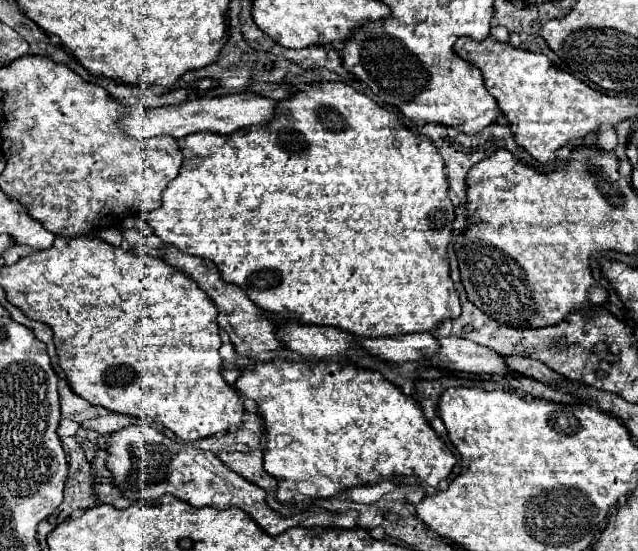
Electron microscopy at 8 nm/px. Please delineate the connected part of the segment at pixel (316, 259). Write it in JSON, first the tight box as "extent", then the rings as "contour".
{"extent":[147,82,459,338],"contour":[[[321,82],[311,86],[307,92],[295,92],[289,100],[279,102],[279,108],[283,108],[283,116],[279,116],[271,128],[263,128],[263,132],[259,132],[259,128],[233,132],[233,136],[199,132],[179,140],[179,148],[185,160],[179,176],[171,180],[171,184],[161,194],[161,208],[147,214],[147,222],[153,232],[165,244],[179,248],[183,254],[215,262],[223,280],[235,282],[255,304],[259,304],[259,308],[271,314],[275,312],[275,316],[283,322],[297,320],[301,324],[343,328],[345,332],[363,338],[385,338],[411,332],[431,332],[443,320],[459,318],[459,294],[449,276],[447,256],[447,246],[453,236],[455,206],[449,198],[449,182],[445,176],[443,158],[429,142],[429,138],[413,134],[405,128],[395,112],[375,104],[371,98],[359,94],[343,82]]]}

